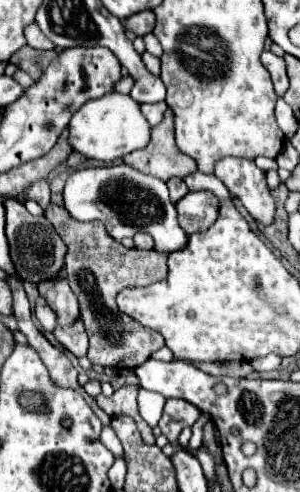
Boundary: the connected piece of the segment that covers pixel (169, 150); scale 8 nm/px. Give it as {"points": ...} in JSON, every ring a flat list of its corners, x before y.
{"points":[[166,111,166,119,152,129,152,143,142,151,134,151,124,157,124,163,130,167,138,167,148,175,154,175,162,181,172,177,184,179,186,175,196,171,196,163,182,155,174,143,174,123,170,111]]}

